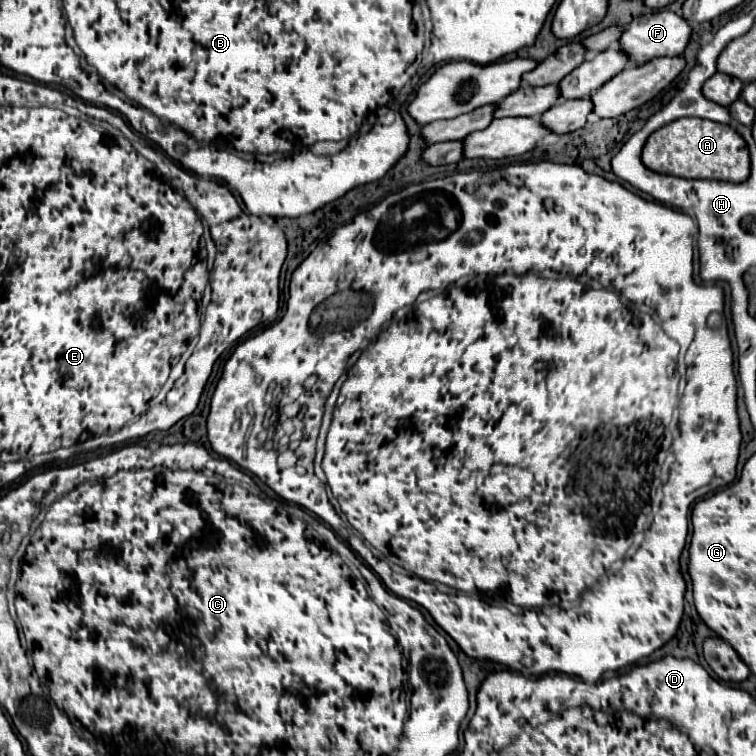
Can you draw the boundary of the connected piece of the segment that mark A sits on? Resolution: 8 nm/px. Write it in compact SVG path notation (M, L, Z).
M679 118L653 132L641 152L643 164L659 174L679 178L711 178L745 182L749 178L749 150L745 140L731 128L703 118Z

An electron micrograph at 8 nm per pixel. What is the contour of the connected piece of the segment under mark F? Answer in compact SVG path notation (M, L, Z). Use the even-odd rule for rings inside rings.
M655 10L635 18L629 26L625 26L619 38L619 46L627 54L629 64L639 66L659 56L681 56L689 38L691 38L691 26L679 14L673 14L669 10Z

